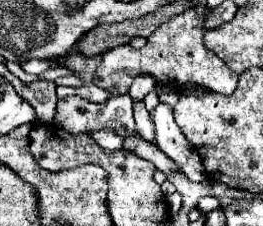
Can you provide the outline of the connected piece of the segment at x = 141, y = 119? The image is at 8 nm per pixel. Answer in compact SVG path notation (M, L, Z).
M143 101L136 103L133 106L133 115L139 134L147 141L156 144L154 124L148 111L145 109Z

